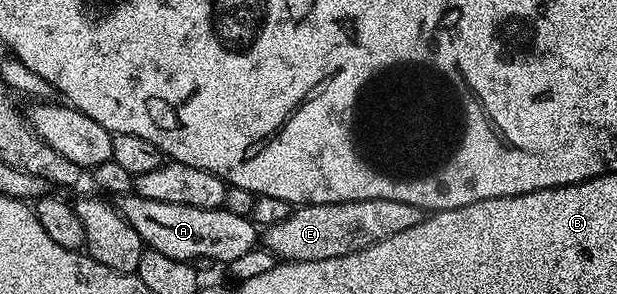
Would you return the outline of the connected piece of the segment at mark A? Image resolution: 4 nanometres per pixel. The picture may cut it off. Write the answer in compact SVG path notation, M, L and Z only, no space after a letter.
M133 191L123 194L119 198L118 208L122 219L138 231L138 235L144 241L145 246L162 255L170 255L170 259L178 259L189 263L199 262L199 257L205 257L208 261L224 261L231 263L238 259L238 255L246 255L246 251L257 248L257 226L249 218L242 215L234 215L223 207L218 209L203 209L202 207L182 207L178 203L158 203L158 199L142 199Z

